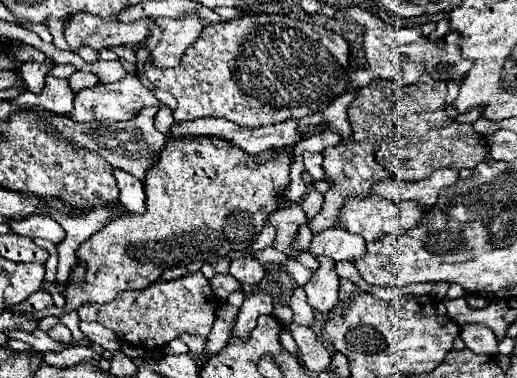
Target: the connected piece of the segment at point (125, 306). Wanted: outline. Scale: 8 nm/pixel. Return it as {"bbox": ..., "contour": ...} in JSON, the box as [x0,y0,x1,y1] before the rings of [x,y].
{"bbox":[77,272,219,350],"contour":[[[191,272],[177,280],[157,280],[141,292],[121,292],[113,302],[107,304],[83,304],[77,312],[79,320],[99,322],[105,328],[113,330],[119,340],[125,340],[133,346],[143,346],[147,350],[163,348],[171,340],[183,334],[209,336],[219,300],[215,298],[209,280],[201,272]]]}

